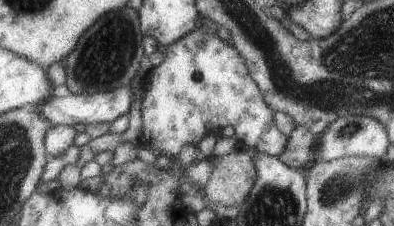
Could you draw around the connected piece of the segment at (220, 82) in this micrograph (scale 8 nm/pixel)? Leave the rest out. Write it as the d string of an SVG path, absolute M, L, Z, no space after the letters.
M202 26L200 30L192 30L174 44L166 46L162 52L166 58L162 64L151 69L148 88L143 90L142 146L151 147L157 155L174 156L177 159L184 146L198 147L206 134L213 132L219 136L225 127L232 126L241 146L256 148L272 157L279 157L284 152L288 138L276 127L275 112L264 102L260 88L254 83L242 56L230 41L222 41L214 30Z

